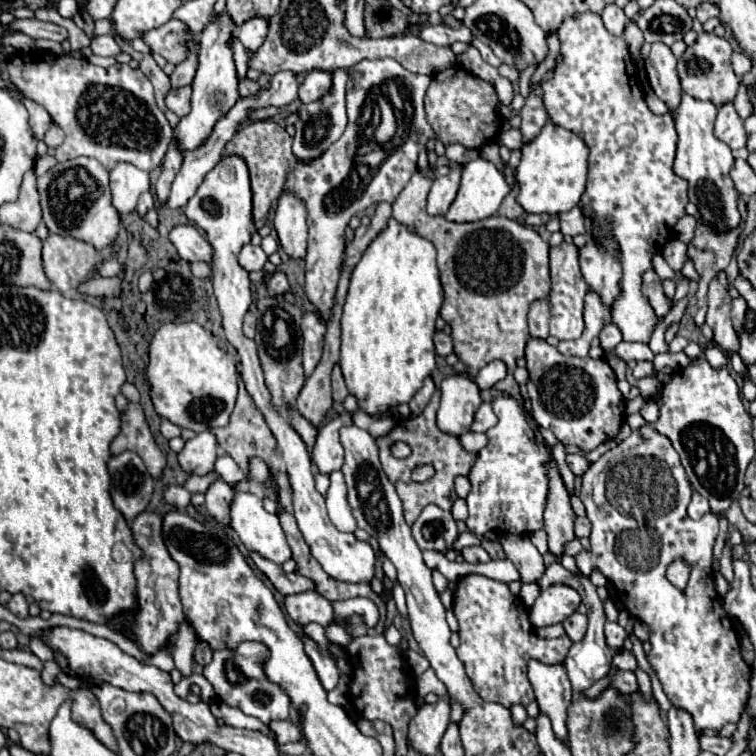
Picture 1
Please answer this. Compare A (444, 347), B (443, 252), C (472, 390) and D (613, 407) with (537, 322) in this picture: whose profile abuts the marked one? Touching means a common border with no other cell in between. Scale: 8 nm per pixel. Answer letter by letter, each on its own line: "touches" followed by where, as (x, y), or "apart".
A: apart
B: touches (528, 313)
C: apart
D: touches (537, 338)

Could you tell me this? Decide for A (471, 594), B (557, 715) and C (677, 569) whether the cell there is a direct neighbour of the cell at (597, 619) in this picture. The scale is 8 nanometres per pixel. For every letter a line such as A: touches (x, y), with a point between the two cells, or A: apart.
A: touches (567, 652)
B: touches (568, 678)
C: apart

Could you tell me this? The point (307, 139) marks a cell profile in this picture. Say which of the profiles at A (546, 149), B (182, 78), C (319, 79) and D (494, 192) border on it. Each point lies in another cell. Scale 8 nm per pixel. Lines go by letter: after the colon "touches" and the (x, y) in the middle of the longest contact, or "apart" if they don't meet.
A: apart
B: apart
C: touches (323, 92)
D: apart

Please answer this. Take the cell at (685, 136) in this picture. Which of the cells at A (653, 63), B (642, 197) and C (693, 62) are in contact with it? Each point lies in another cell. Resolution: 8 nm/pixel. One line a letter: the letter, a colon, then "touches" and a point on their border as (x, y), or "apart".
A: touches (679, 104)
B: touches (675, 156)
C: touches (700, 99)

